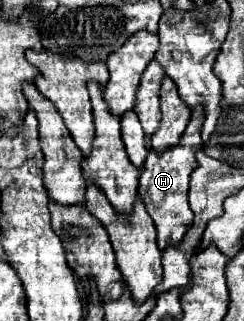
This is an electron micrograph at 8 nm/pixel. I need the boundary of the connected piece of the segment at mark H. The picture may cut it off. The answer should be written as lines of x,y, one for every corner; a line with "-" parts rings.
196,105
192,109
192,119
190,119
188,127
178,141
182,145
172,145
170,149
166,149
160,155
150,151
144,161
144,167
142,167
138,193
146,205
146,211
150,213
150,217
156,225
160,249
178,245
182,241
182,237
186,235
188,225
192,225
192,209
188,205
188,181
190,181
190,173
196,169
196,151
202,147
202,139
200,139
202,121
204,121
204,107

